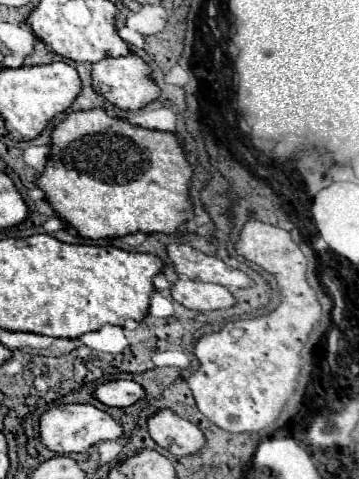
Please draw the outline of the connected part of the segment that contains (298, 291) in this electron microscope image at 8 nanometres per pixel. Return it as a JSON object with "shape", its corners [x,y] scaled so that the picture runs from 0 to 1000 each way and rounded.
{"shape":[[[694,453],[677,482],[666,486],[655,524],[660,524],[660,532],[677,532],[682,541],[716,549],[733,566],[755,570],[772,582],[772,603],[783,612],[783,628],[744,658],[643,670],[643,674],[627,674],[610,691],[565,699],[538,724],[538,741],[554,754],[554,775],[526,783],[521,804],[538,816],[554,858],[582,879],[593,879],[604,891],[616,891],[627,900],[649,900],[649,904],[705,904],[705,900],[721,900],[721,896],[755,887],[777,871],[783,850],[794,846],[805,825],[816,820],[827,787],[833,787],[833,766],[838,766],[833,733],[838,733],[844,716],[855,712],[866,687],[889,674],[894,641],[883,633],[872,603],[861,599],[861,591],[850,582],[850,553],[855,553],[850,532],[816,507],[811,491],[794,478],[777,478],[777,474],[716,461],[710,453]]]}

